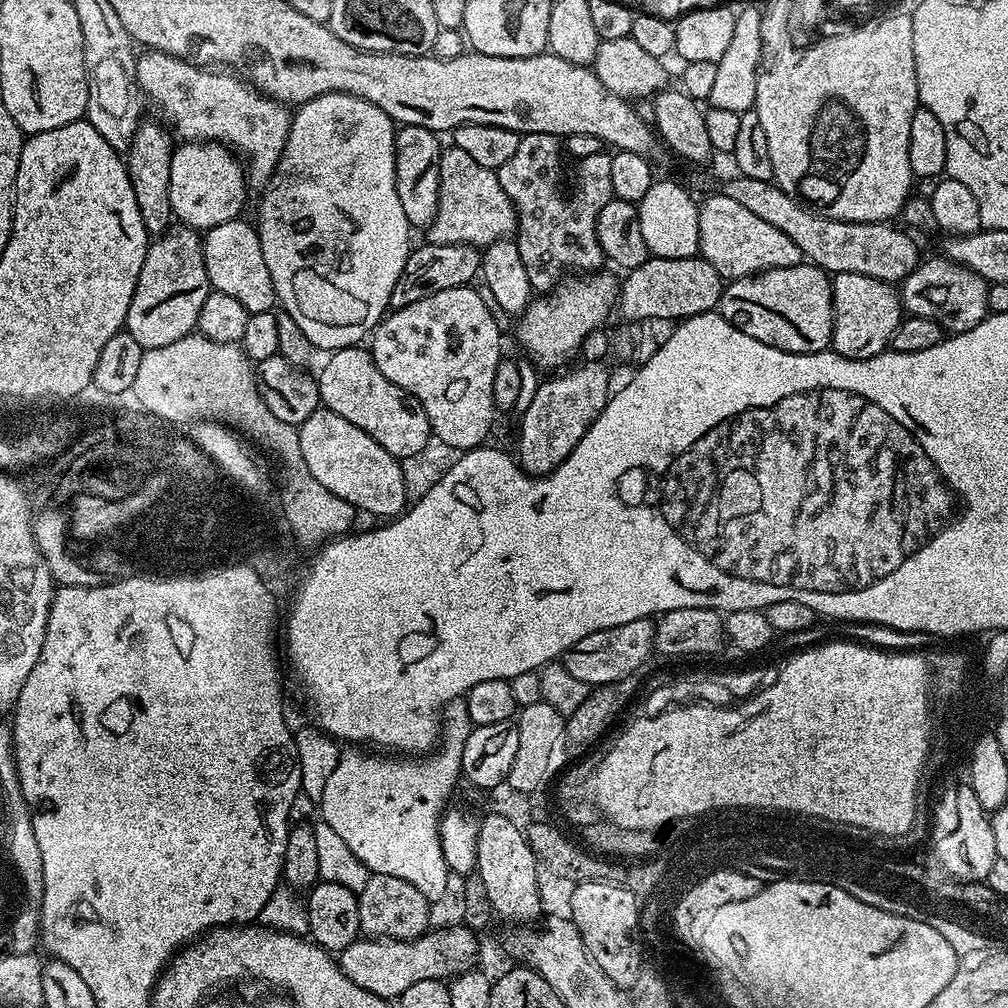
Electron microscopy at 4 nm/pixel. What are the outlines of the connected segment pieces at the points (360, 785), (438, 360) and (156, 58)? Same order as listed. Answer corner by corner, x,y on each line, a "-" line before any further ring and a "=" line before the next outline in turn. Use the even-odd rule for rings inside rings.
463,699
451,700
442,713
438,747
431,754
425,755
421,764
415,764
412,761
415,759
412,758
387,760
384,757
387,755
373,754
368,750
341,751
338,766
334,766
334,771
330,773
330,778
322,790
322,798
318,801
319,819
328,823
347,846
350,846
351,853
359,862
365,864
370,873
402,878
402,882
410,882
414,890
422,890
422,894
430,902
442,899
448,892
450,873
440,849
440,817
449,803
448,795
456,788
456,779
461,779
462,750
473,727
470,714
466,714
=
465,286
431,292
418,302
410,302
410,306
389,311
370,336
370,351
378,370
382,370
394,386
406,390
419,402
422,410
426,410
432,436
455,450
478,448
487,441
484,439
492,428
492,412
496,408
492,397
494,370
498,370
498,362
502,358
500,328
492,317
493,309
489,301
474,289
=
155,50
145,51
137,59
136,81
140,84
141,93
149,101
152,99
153,106
164,114
163,123
181,141
215,140
217,144
227,144
241,157
246,158
246,175
249,185
267,184
272,173
276,171
280,155
286,146
288,131
292,128
293,113
289,105
281,104
279,100
271,99
264,93
253,90
235,71
213,70
211,67
192,64
188,60

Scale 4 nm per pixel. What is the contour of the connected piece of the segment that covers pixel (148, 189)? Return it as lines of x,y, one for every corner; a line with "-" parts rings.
141,123
136,130
136,136
132,139
132,147
126,153
126,163
128,165
128,177
134,186
134,198
138,202
138,214
142,214
142,226
146,226
149,237
155,238
173,227
174,217
170,206
170,164
174,151
174,136
163,123
148,124

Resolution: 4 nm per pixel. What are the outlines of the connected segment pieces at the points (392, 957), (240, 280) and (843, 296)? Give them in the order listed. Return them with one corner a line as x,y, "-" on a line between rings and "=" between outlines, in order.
467,926
429,930
414,940
358,938
338,953
340,969
362,990
385,998
399,998
414,982
444,980
473,967
478,943
477,933
=
244,218
222,222
222,226
207,229
202,239
208,282
215,291
230,294
230,298
242,302
249,314
271,312
277,307
274,278
270,278
270,270
262,254
262,242
255,223
247,224
=
838,273
832,281
831,351
851,360
865,360
885,351
892,343
894,330
902,319
899,291
891,283
866,274

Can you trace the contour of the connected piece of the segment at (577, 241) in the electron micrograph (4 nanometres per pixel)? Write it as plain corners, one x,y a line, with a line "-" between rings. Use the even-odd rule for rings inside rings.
525,132
514,155
495,169
502,190
516,208
514,239
518,254
522,254
522,266
526,266
533,289
540,294
551,292
569,270
590,273
606,264
602,246
598,246
596,222
602,206
614,199
610,186
612,156
601,150
579,160
575,165
576,189
567,200
560,189
560,152
562,156
561,137

